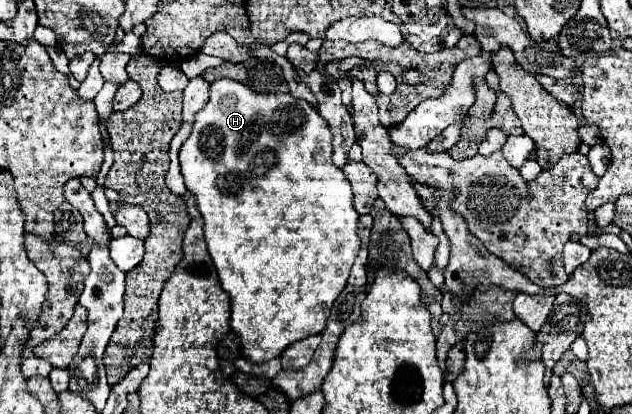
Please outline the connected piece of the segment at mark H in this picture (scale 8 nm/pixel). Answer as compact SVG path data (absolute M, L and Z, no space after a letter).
M228 77L218 79L210 85L210 101L202 111L198 111L194 119L194 127L190 137L180 149L180 167L182 177L188 187L196 195L198 209L204 217L204 237L210 251L210 257L218 269L218 279L222 283L222 289L232 299L232 331L242 339L242 353L252 363L264 363L274 357L278 357L288 345L294 341L300 341L308 335L318 335L324 331L332 303L336 301L338 293L346 287L350 269L354 259L360 251L360 239L356 233L358 225L358 213L352 207L352 187L342 169L338 169L332 163L332 133L328 129L328 123L318 115L314 107L310 107L304 99L296 99L290 93L276 95L276 93L254 93L244 83L232 81Z

